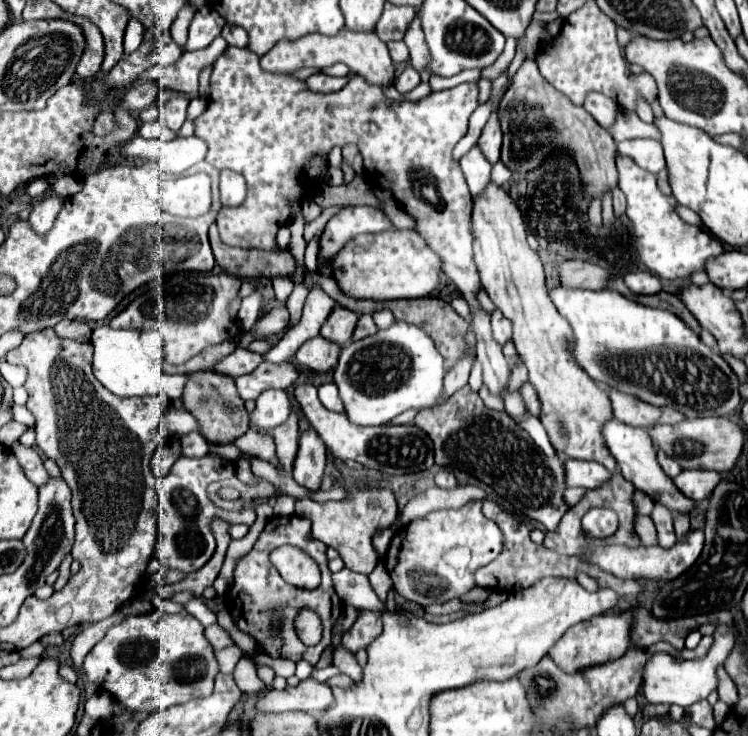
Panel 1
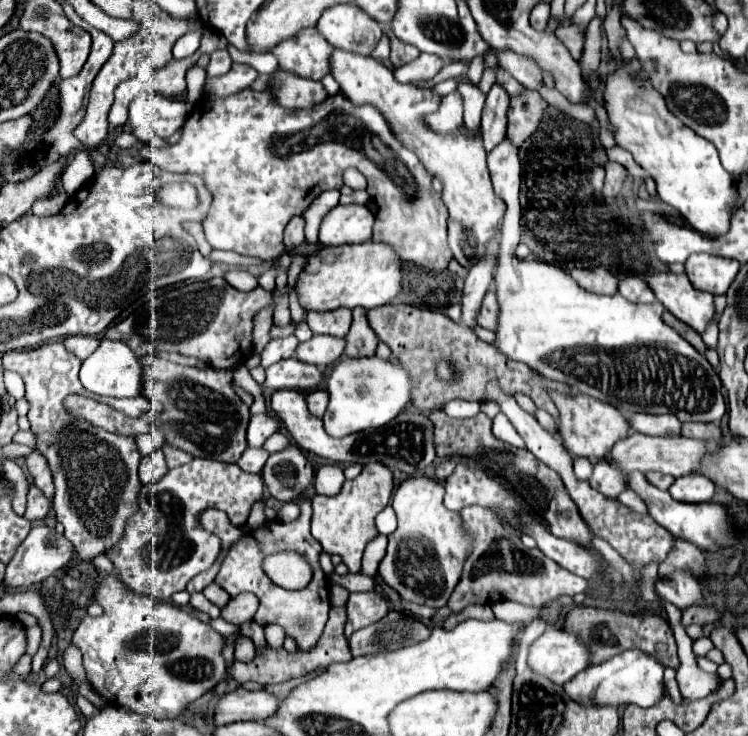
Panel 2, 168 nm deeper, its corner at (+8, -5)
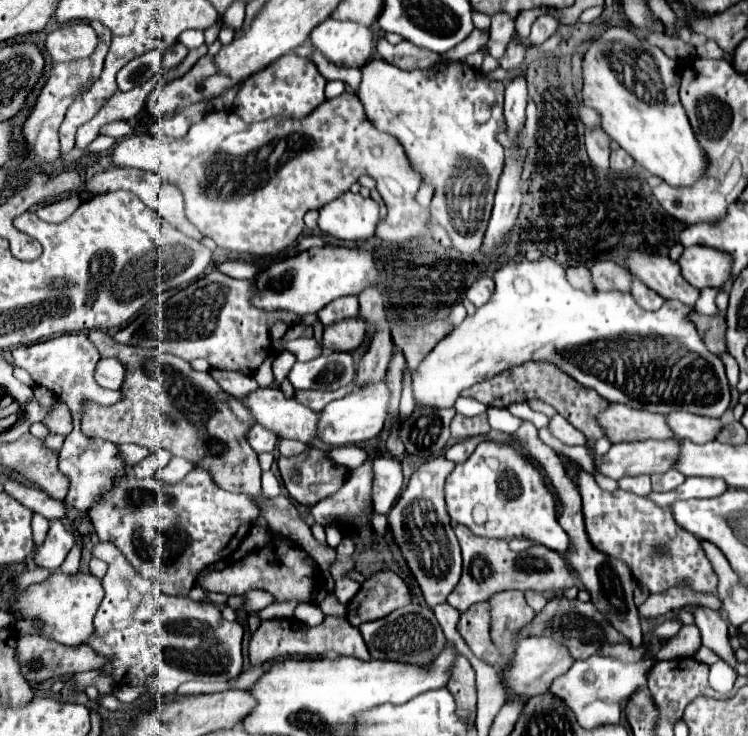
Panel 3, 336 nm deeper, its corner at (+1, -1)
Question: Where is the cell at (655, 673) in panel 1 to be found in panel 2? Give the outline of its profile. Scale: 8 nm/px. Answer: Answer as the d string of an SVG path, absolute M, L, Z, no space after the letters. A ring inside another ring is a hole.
M625 650L613 656L607 662L593 664L565 686L567 694L581 702L583 706L627 706L637 704L641 708L655 706L661 698L665 698L665 684L663 684L663 666L657 658L645 654L643 650Z

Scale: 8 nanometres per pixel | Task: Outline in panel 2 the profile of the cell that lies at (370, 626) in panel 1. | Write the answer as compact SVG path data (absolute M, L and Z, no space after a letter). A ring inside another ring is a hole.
M371 590L371 592L353 592L347 602L347 626L345 626L345 636L349 638L355 630L365 628L369 624L375 624L389 612L387 600Z

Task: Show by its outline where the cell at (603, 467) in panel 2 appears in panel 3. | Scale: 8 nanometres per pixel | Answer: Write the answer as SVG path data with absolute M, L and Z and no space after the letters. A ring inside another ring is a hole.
M636 476L636 478L622 478L620 488L626 492L634 492L638 496L648 496L652 492L652 484L650 484L650 476Z

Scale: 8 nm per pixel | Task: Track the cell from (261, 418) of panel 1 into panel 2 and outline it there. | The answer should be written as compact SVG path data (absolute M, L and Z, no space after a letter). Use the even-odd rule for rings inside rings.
M271 412L267 414L255 414L249 420L247 428L247 442L251 448L261 448L263 442L279 430L279 420Z

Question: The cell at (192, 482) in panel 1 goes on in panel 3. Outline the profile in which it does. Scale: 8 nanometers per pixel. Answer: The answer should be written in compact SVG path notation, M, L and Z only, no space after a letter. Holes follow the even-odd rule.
M194 468L188 472L184 482L180 484L166 484L156 478L140 480L132 472L124 476L114 476L112 490L102 494L98 502L92 506L92 512L88 512L96 534L102 542L112 542L126 560L148 580L154 580L154 584L164 592L172 596L188 596L188 590L192 590L196 574L220 560L224 560L230 554L230 548L236 548L234 534L240 528L240 522L246 520L246 534L254 526L254 520L258 518L258 506L244 494L228 494L220 490L206 470Z

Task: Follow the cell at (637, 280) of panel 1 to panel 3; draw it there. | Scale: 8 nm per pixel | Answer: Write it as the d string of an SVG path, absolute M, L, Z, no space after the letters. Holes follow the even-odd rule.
M634 278L632 284L632 296L636 298L638 306L644 310L658 310L664 304L664 298L660 294L656 294L654 290L650 290L644 282L640 282L638 278Z

